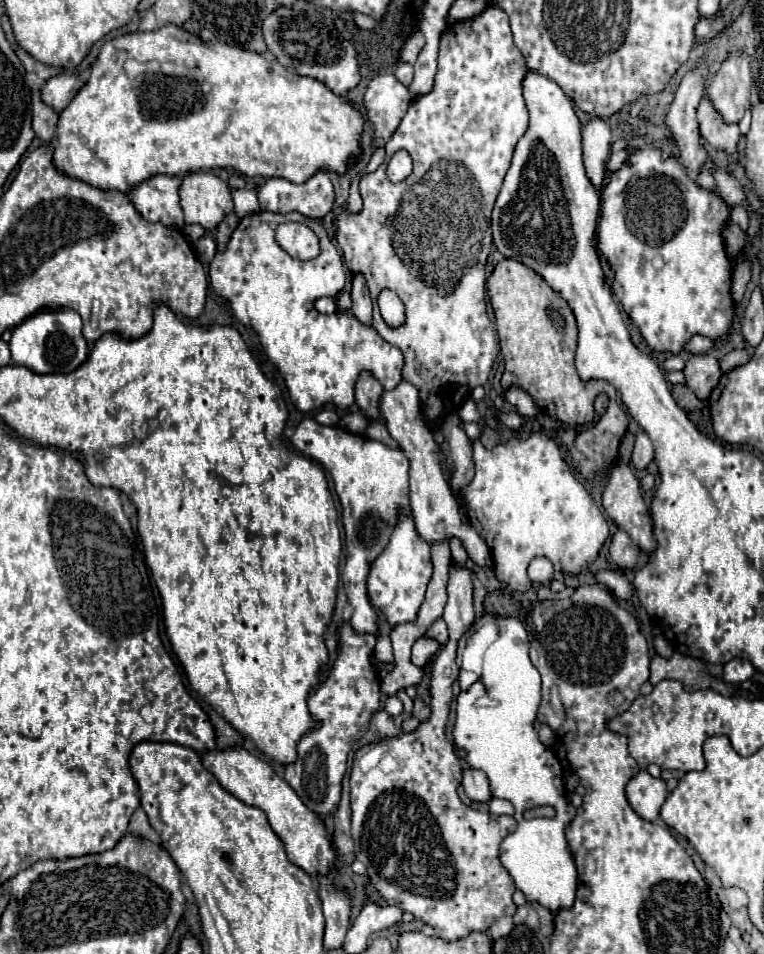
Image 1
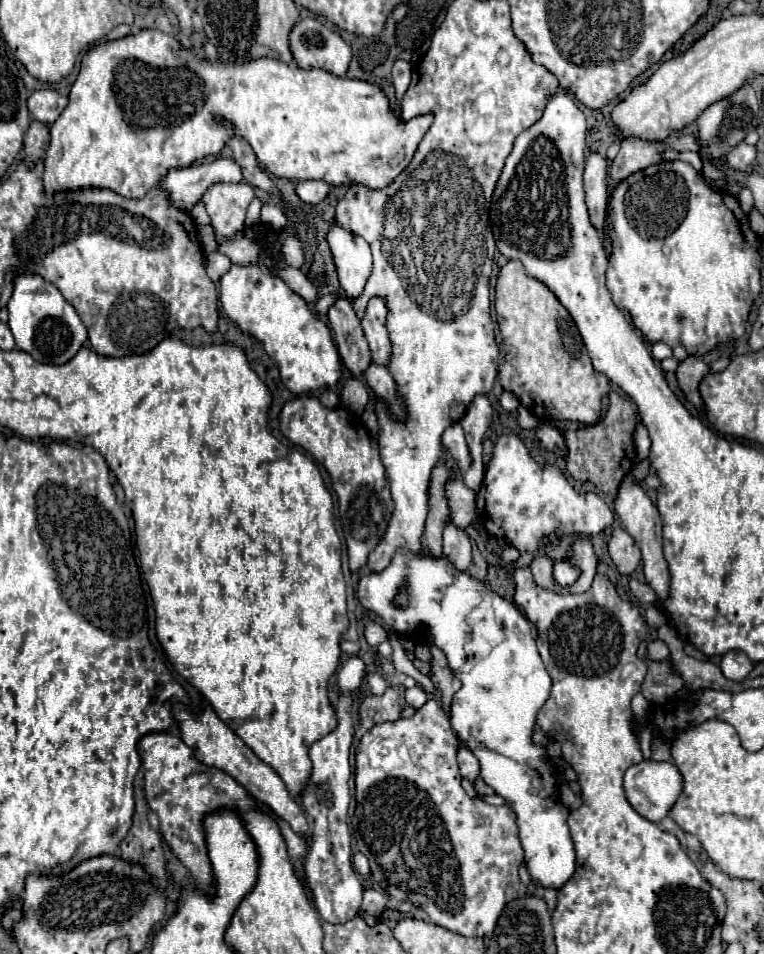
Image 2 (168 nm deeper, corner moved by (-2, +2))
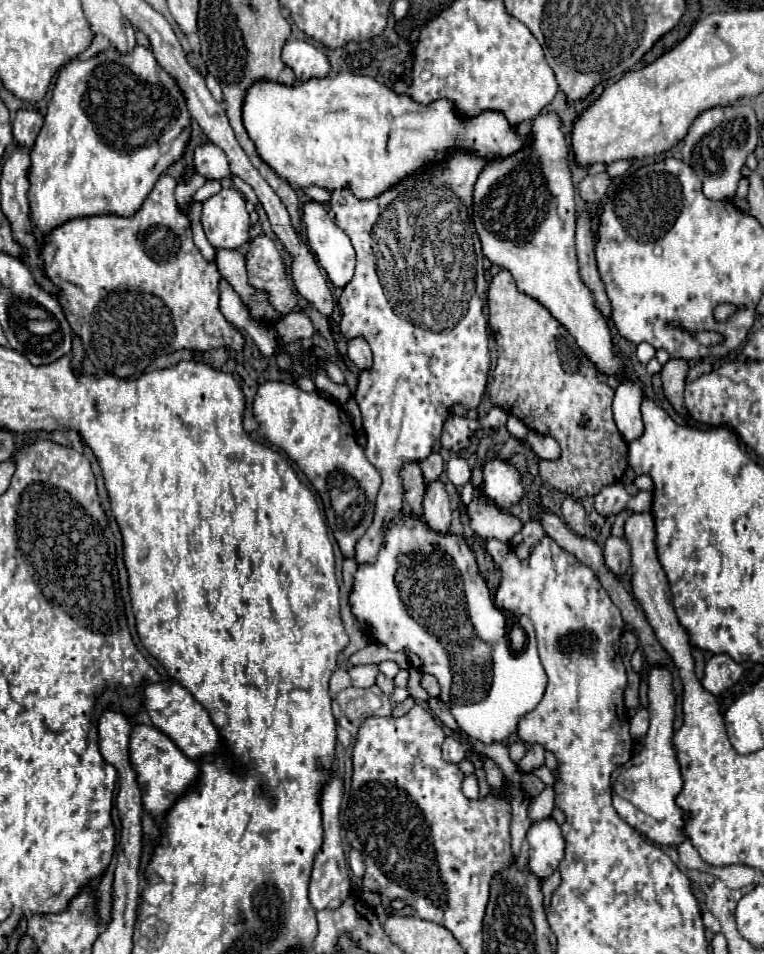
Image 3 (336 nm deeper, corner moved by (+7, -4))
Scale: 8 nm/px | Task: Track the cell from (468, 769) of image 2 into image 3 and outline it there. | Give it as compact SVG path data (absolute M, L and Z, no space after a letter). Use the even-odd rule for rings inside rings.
M447 736L443 742L443 758L451 760L453 764L459 764L465 758L465 746L455 736Z

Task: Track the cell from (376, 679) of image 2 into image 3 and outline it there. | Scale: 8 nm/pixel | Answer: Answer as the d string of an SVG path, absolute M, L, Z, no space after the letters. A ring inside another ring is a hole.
M365 664L365 666L355 666L351 668L351 680L353 686L357 688L369 688L375 684L375 676L379 674L379 666L377 664Z

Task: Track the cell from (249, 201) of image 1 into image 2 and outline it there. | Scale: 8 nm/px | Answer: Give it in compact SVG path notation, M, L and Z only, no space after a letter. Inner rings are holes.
M216 158L200 166L172 168L160 182L160 188L166 192L170 206L190 212L204 190L216 182L242 182L240 166L230 158Z

